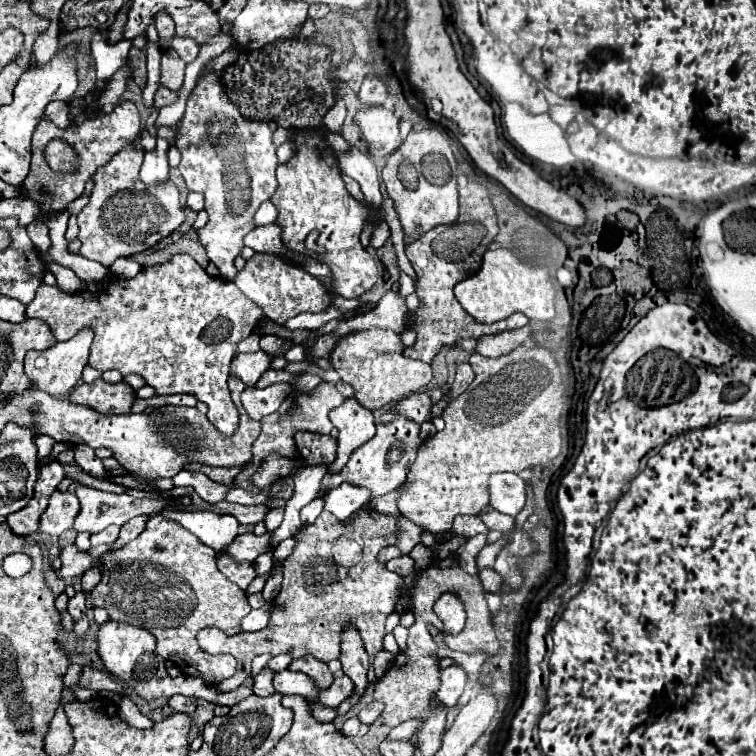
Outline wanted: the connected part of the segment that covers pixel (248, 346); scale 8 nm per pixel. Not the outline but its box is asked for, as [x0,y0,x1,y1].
[238,334,260,352]

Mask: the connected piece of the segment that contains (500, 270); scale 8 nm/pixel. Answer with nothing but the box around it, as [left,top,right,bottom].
[454,248,554,322]

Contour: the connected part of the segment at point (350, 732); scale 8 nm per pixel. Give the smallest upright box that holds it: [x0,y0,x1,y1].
[340,716,368,736]

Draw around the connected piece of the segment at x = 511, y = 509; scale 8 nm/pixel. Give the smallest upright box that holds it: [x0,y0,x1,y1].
[488,472,526,518]

